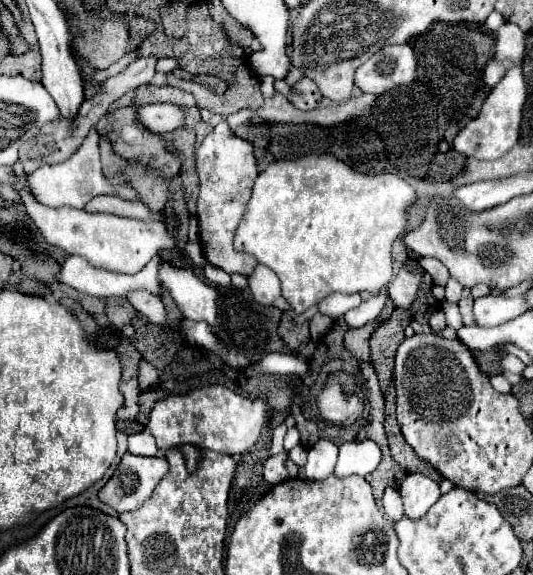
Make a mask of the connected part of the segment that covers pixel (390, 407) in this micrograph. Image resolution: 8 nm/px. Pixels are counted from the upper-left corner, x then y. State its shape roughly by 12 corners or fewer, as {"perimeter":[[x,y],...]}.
{"perimeter":[[395,387],[385,395],[385,431],[393,459],[407,473],[443,477],[409,447],[395,415]]}

